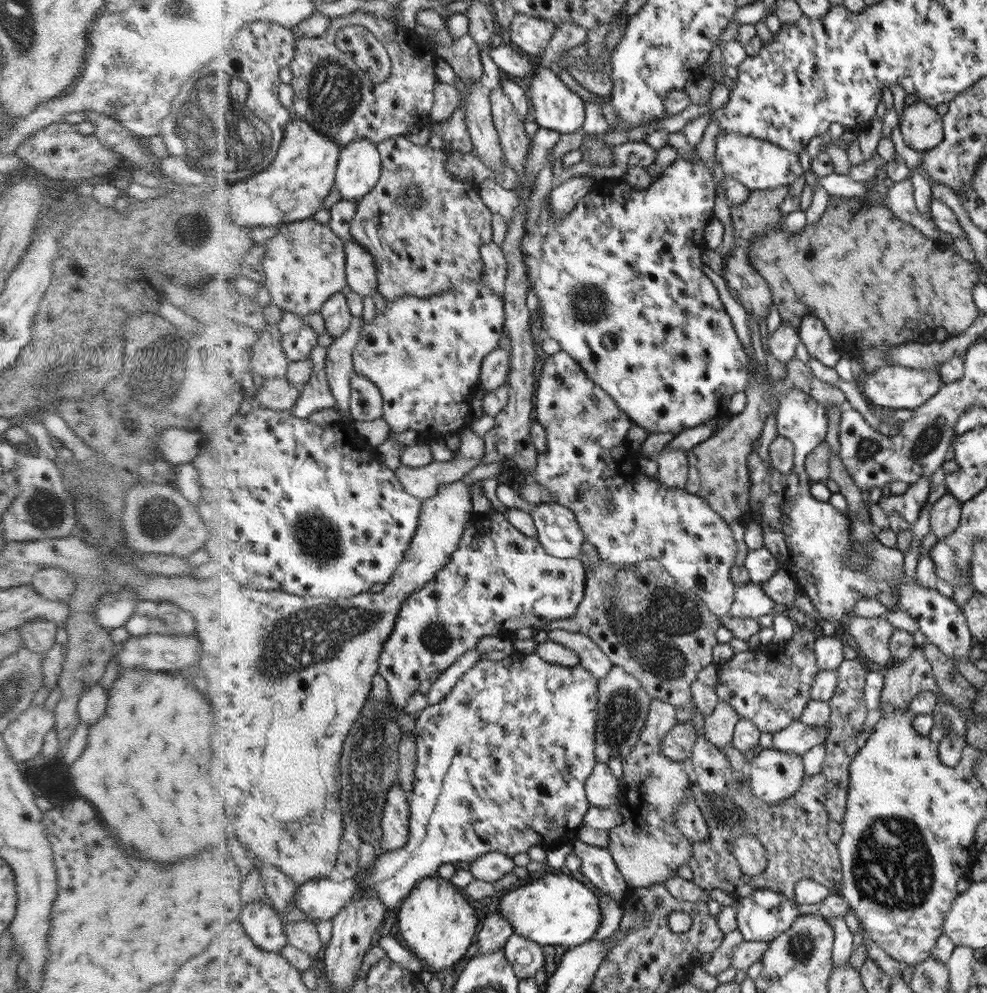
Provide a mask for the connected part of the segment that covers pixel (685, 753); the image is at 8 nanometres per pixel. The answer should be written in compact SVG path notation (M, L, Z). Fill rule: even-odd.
M677 722L663 740L663 752L672 760L688 762L696 743L697 727L693 722Z

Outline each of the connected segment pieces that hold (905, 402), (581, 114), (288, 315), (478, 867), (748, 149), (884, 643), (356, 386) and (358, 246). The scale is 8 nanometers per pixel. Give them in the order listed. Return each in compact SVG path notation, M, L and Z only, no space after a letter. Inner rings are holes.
M885 366L878 368L876 372L868 373L868 378L864 378L864 384L860 386L858 383L858 389L865 400L872 401L878 407L913 410L932 398L942 385L944 381L940 377L940 370Z
M536 61L534 75L530 76L530 98L534 105L534 121L542 128L564 132L576 132L583 128L586 122L586 102L578 93L568 88L567 84L560 79L543 61Z
M284 310L282 312L282 320L278 324L284 333L284 350L288 355L288 358L292 362L307 361L309 362L314 349L318 346L318 332L308 324L304 317L290 311Z
M489 852L470 862L469 871L474 879L496 882L499 878L512 873L515 864L512 857L502 852Z
M720 133L716 138L714 160L726 176L740 182L749 191L763 191L791 185L803 174L802 164L796 153L788 152L771 141L760 140L740 133Z
M850 614L846 622L846 632L852 636L856 646L866 658L876 664L888 664L892 660L889 640L894 628L882 616L861 617Z
M352 373L352 412L354 421L372 421L385 418L382 389L366 375Z
M356 238L346 243L346 278L351 291L373 296L380 286L376 256Z

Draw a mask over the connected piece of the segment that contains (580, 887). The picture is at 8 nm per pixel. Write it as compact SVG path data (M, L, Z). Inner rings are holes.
M549 872L540 879L508 892L502 896L501 903L496 911L511 924L514 934L528 938L531 942L536 942L540 947L555 945L564 950L585 944L591 941L598 928L602 925L600 900L598 900L596 892L586 886L586 882L582 884L582 882L578 882L578 878L576 880L570 878L570 874Z

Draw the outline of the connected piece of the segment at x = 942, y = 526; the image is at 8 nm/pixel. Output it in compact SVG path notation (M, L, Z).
M952 494L942 496L931 506L931 531L937 540L944 540L959 527L961 506L962 502L959 502Z

